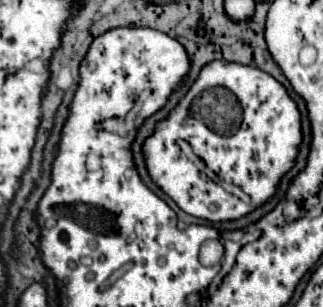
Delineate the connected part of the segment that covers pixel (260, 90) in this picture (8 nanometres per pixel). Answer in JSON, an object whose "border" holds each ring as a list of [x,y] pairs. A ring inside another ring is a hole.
{"border":[[[213,60],[213,64],[205,64],[205,68],[201,68],[189,92],[179,100],[179,104],[169,112],[169,116],[157,122],[155,132],[149,138],[145,138],[141,152],[151,180],[183,212],[197,218],[205,218],[209,222],[225,222],[245,216],[247,212],[267,202],[275,194],[275,184],[279,182],[279,178],[295,164],[299,142],[301,142],[299,110],[295,102],[287,96],[287,90],[275,78],[253,66],[243,66],[227,60]],[[177,140],[185,140],[191,146],[191,150],[199,156],[199,160],[209,168],[209,172],[201,172],[183,154],[183,150],[177,146]],[[223,184],[239,186],[249,196],[249,202],[225,190]]]}

